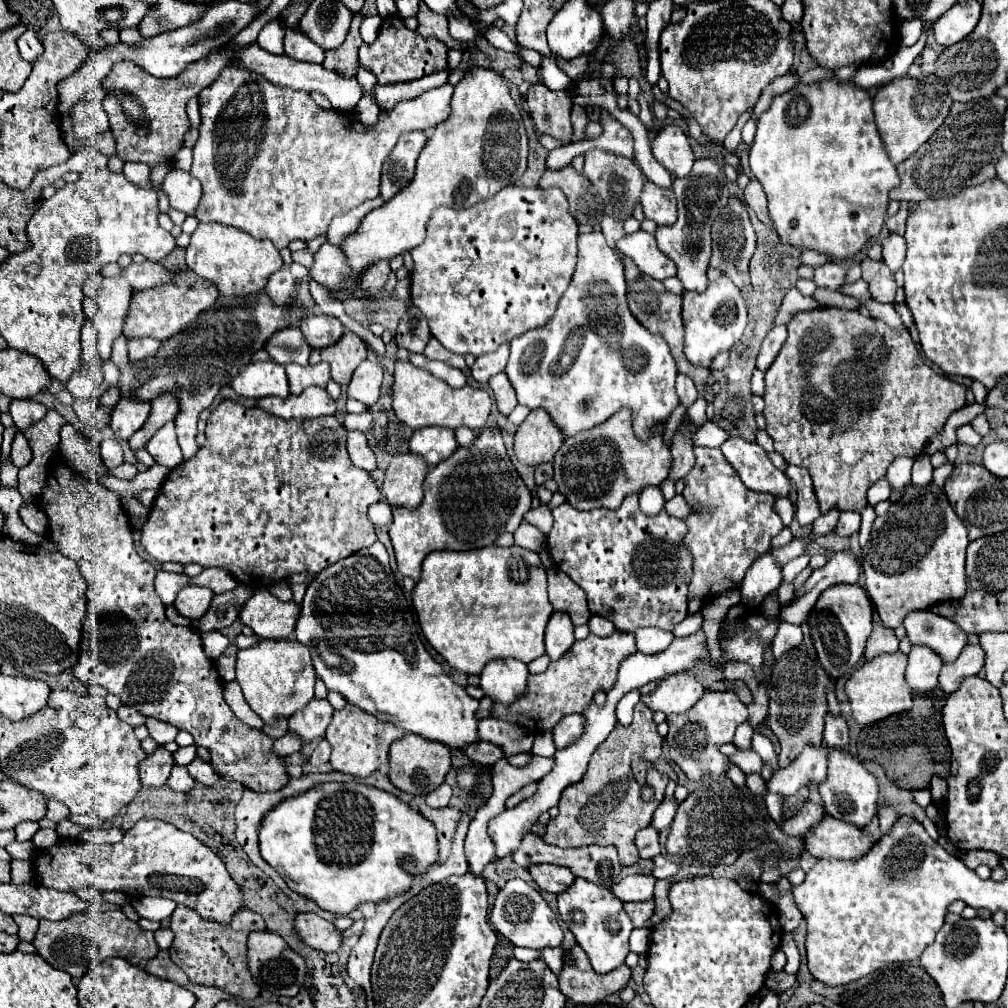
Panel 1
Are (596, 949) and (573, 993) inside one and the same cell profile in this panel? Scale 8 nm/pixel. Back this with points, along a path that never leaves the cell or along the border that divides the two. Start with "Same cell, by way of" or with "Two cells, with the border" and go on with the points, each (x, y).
Two cells, with the border (577, 945), (586, 952), (592, 968), (598, 974), (612, 972), (612, 970), (615, 970), (620, 964), (624, 963)

